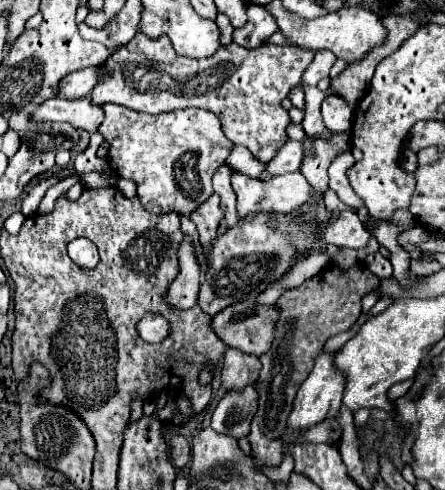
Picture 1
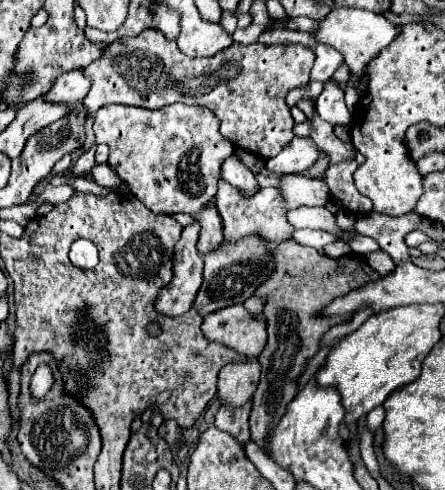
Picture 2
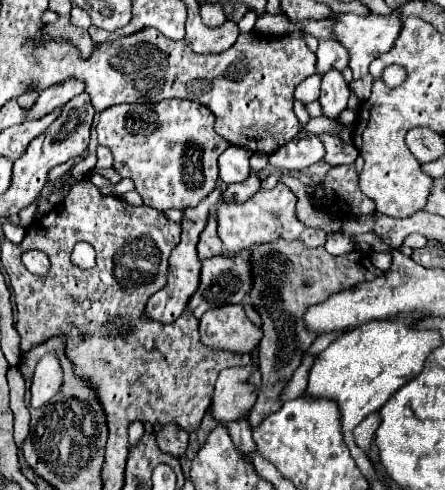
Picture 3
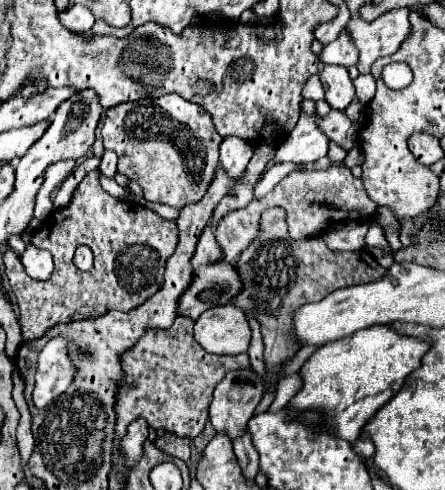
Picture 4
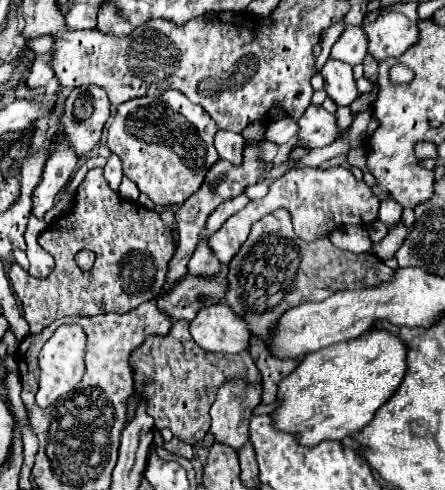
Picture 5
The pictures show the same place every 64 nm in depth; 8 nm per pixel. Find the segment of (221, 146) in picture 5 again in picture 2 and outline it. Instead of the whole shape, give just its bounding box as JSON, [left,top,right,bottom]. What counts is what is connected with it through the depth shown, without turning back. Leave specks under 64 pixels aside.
[220,152,260,196]

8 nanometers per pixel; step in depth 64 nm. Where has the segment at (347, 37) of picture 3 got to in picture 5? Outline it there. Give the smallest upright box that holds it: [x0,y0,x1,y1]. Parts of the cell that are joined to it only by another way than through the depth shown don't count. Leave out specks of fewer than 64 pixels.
[364,12,420,60]

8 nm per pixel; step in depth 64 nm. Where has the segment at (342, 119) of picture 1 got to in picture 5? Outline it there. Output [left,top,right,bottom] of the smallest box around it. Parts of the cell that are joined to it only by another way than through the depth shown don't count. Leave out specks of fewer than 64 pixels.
[320,60,358,106]

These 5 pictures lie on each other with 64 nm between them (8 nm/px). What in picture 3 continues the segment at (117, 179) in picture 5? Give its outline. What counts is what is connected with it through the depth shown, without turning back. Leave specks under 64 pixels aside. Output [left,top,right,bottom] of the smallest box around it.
[96,146,114,170]

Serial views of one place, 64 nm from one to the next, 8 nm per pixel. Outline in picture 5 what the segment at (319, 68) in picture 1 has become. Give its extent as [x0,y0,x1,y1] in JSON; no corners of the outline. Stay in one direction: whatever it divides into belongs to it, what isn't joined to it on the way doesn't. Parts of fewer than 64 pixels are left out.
[330,24,368,64]

